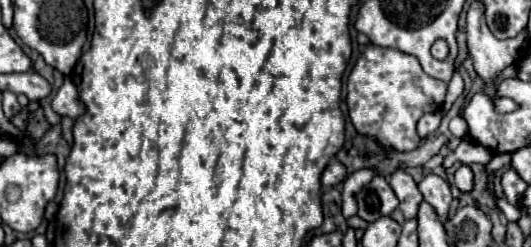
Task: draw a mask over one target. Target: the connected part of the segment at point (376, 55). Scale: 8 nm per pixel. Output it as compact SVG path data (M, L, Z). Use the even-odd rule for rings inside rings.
M368 44L360 52L346 86L346 102L354 128L360 134L378 140L384 148L394 148L398 152L408 152L418 146L418 118L426 112L440 110L446 96L446 84L424 74L414 56L374 44Z

